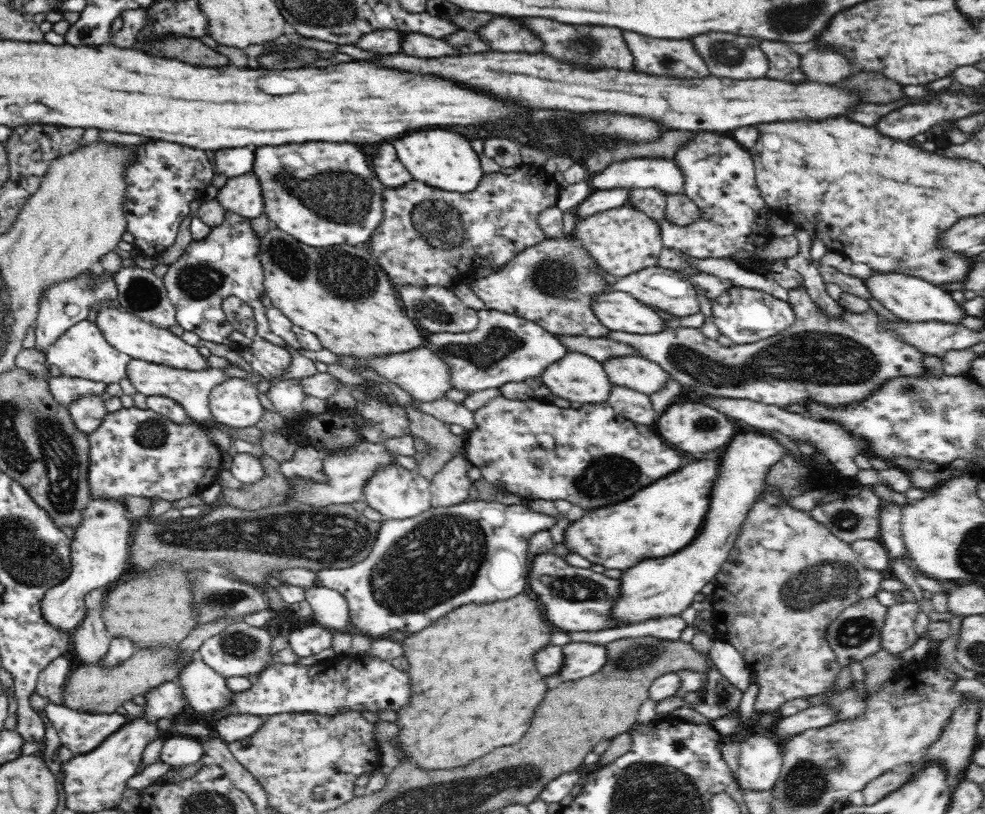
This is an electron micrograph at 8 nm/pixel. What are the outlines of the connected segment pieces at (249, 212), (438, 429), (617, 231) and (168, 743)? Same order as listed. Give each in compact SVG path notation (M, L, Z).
M254 171L228 178L219 189L217 199L225 211L234 211L251 219L265 210L262 183Z
M409 408L411 417L411 435L425 441L423 457L416 470L428 481L457 453L463 451L469 442L471 428L465 434L454 435L447 424L435 416Z
M629 203L578 219L572 235L616 278L656 265L665 247L659 220Z
M169 736L164 739L159 760L178 770L198 762L203 755L202 740L194 736Z

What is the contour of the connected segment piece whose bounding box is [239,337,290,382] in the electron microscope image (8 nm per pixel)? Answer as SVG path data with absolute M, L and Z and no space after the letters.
M255 337L249 348L240 348L240 355L250 364L256 372L260 372L267 378L275 378L273 382L278 382L278 376L286 370L286 366L290 364L290 353L281 346L276 346L267 340Z

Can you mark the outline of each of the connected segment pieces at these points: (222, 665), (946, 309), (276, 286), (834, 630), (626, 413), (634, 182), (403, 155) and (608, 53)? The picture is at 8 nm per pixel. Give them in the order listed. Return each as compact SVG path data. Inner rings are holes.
M240 620L229 624L224 632L212 637L198 650L198 658L226 678L234 678L234 676L248 678L252 674L251 678L256 679L264 668L268 668L276 660L276 654L272 650L274 636L266 628L255 627Z
M875 272L866 278L868 289L878 302L888 308L898 318L909 322L942 322L944 324L960 324L966 318L966 310L958 304L950 293L939 285L932 284L915 276L900 273Z
M274 228L261 238L258 256L264 265L264 288L273 306L279 308L296 327L313 332L320 339L323 348L339 358L350 357L356 361L369 362L374 358L382 359L426 345L426 332L420 330L416 322L404 314L404 308L394 286L390 284L388 274L378 266L376 256L370 254L370 248L366 244L312 248L298 242L287 232Z
M876 595L870 598L861 598L840 612L838 618L828 626L830 647L836 653L836 658L843 667L848 667L852 663L860 663L865 656L881 649L882 628L888 609L889 606L880 603L880 599Z
M614 385L608 402L620 416L638 425L653 427L658 418L649 396L632 388Z
M634 158L610 164L589 176L591 190L614 187L657 188L666 193L683 193L684 169L675 158Z
M426 130L392 140L392 144L396 146L398 158L412 172L412 176L436 188L467 193L474 190L485 175L481 168L480 156L470 146L470 140L464 138L462 134L448 130Z
M528 18L528 26L546 42L546 52L560 58L572 60L578 64L590 66L614 66L614 68L632 68L632 52L628 50L620 28L592 28L592 26L572 26L560 24L548 18Z

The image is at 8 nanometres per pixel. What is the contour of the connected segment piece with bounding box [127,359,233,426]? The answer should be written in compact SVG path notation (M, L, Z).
M132 359L128 366L127 378L138 393L148 396L164 396L174 400L186 413L188 422L201 426L204 422L212 420L207 410L206 401L212 388L232 379L225 368L210 368L204 371L184 371L170 368L138 359Z

